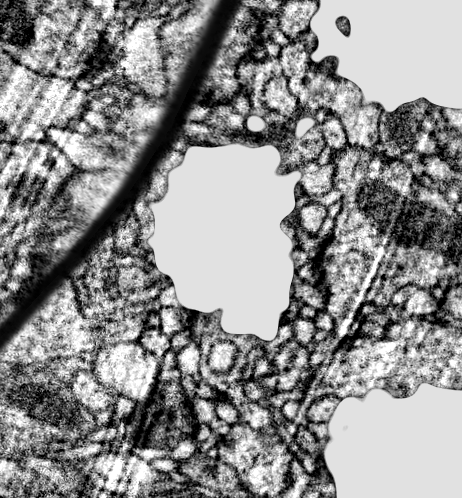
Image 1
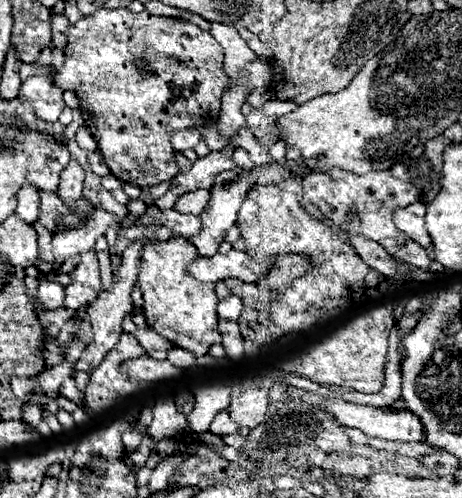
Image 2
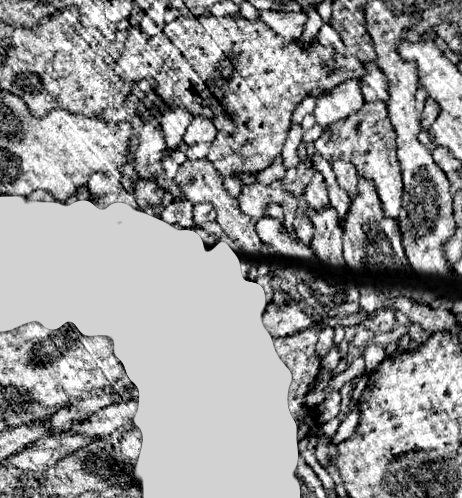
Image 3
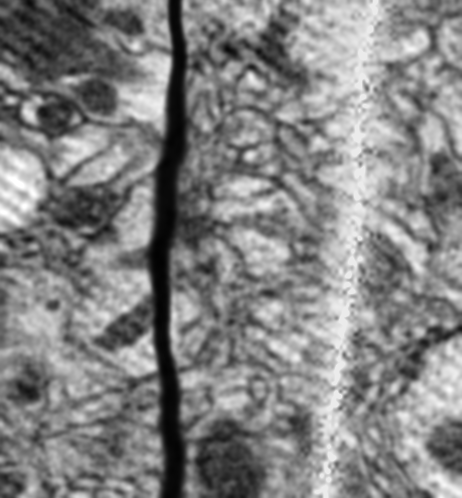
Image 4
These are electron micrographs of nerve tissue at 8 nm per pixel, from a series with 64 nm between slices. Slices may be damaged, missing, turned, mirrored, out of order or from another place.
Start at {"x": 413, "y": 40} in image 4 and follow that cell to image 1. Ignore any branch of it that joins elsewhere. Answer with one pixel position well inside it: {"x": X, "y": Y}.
{"x": 298, "y": 16}

